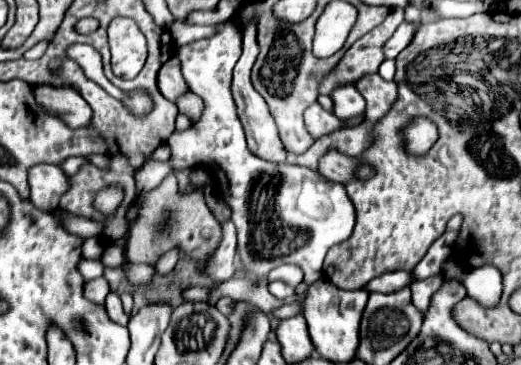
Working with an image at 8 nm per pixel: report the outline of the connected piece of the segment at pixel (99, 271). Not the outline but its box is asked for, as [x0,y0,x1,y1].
[77,257,105,281]

